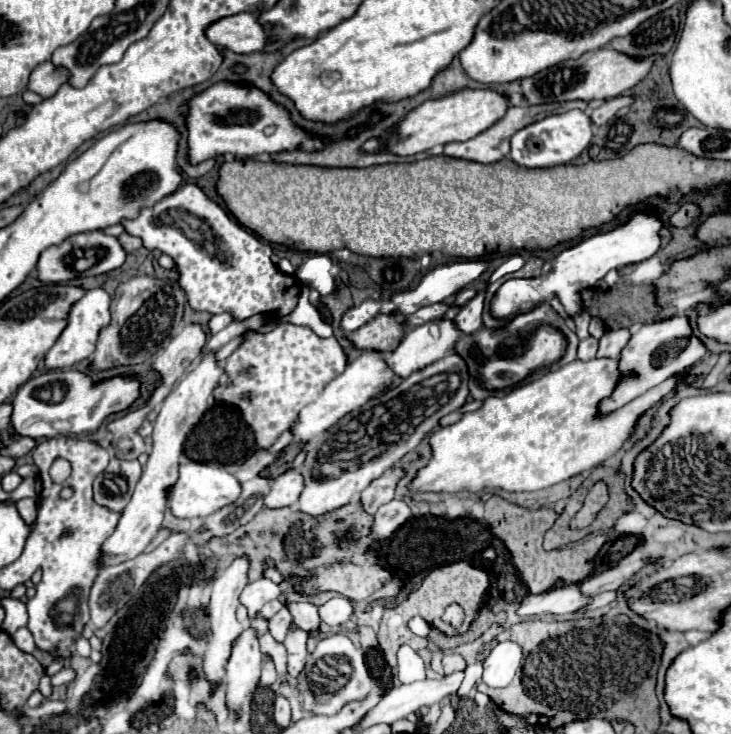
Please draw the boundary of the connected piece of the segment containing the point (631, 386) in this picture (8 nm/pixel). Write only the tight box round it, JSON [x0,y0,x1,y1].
[598,317,706,417]

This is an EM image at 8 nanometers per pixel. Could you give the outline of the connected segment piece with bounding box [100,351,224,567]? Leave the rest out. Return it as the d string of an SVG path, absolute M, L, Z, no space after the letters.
M204 351L200 361L196 363L196 367L190 373L186 373L184 379L164 399L162 409L160 409L160 413L154 421L152 449L150 449L150 457L148 457L148 463L146 463L146 471L142 473L130 503L122 511L114 533L102 543L100 567L118 565L118 563L134 559L136 555L140 555L146 549L146 545L158 533L160 523L164 519L166 505L168 505L166 487L170 487L178 479L178 457L182 453L184 439L188 437L190 431L194 431L194 427L200 423L202 415L208 411L212 391L218 387L222 373L224 373L224 367L218 363L216 353Z

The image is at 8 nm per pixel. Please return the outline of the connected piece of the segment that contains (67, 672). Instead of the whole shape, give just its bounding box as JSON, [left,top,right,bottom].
[50,667,74,687]

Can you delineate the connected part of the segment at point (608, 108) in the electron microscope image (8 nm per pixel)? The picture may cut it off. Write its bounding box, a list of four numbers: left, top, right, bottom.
[588,97,632,127]

